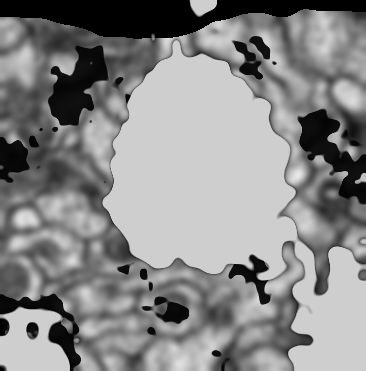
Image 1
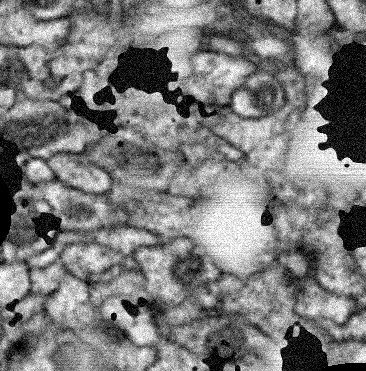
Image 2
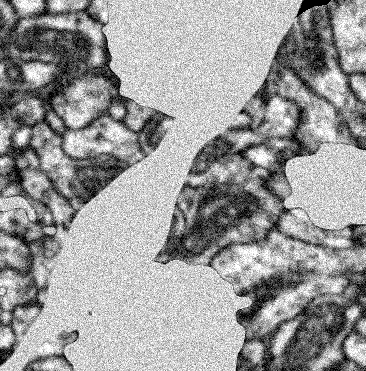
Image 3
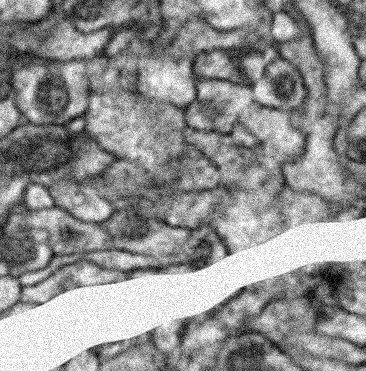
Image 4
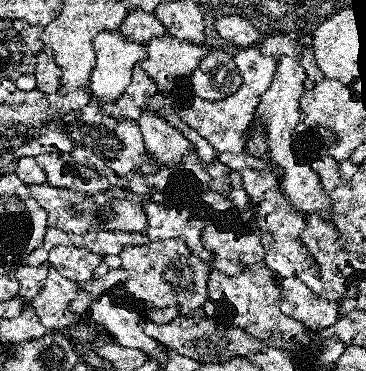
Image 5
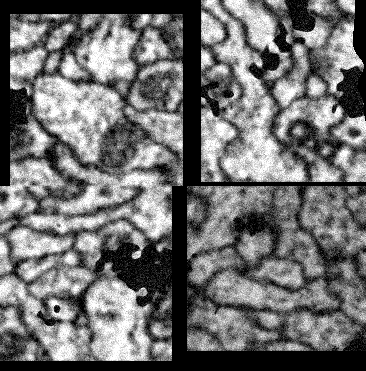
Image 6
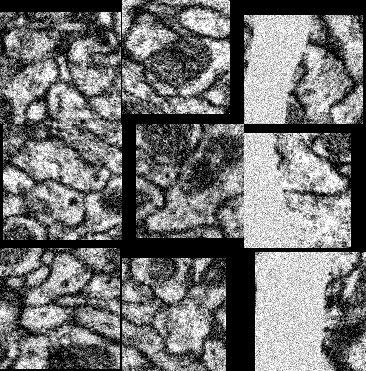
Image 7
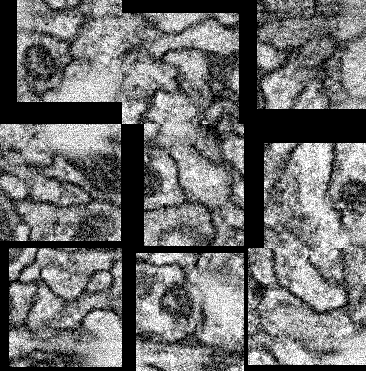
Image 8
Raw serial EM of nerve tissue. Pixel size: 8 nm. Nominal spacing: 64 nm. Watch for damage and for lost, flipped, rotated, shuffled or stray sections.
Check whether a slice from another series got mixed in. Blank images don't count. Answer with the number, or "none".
none

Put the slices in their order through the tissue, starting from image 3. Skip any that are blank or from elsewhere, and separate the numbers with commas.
3, 7, 1, 6, 4, 2, 5, 8

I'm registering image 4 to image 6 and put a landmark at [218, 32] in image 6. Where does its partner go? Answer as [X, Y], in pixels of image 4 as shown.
[287, 28]

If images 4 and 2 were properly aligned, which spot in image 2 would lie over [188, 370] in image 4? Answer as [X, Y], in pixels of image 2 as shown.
[167, 346]

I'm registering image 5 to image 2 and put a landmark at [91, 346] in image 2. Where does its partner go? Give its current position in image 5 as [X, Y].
[79, 346]

